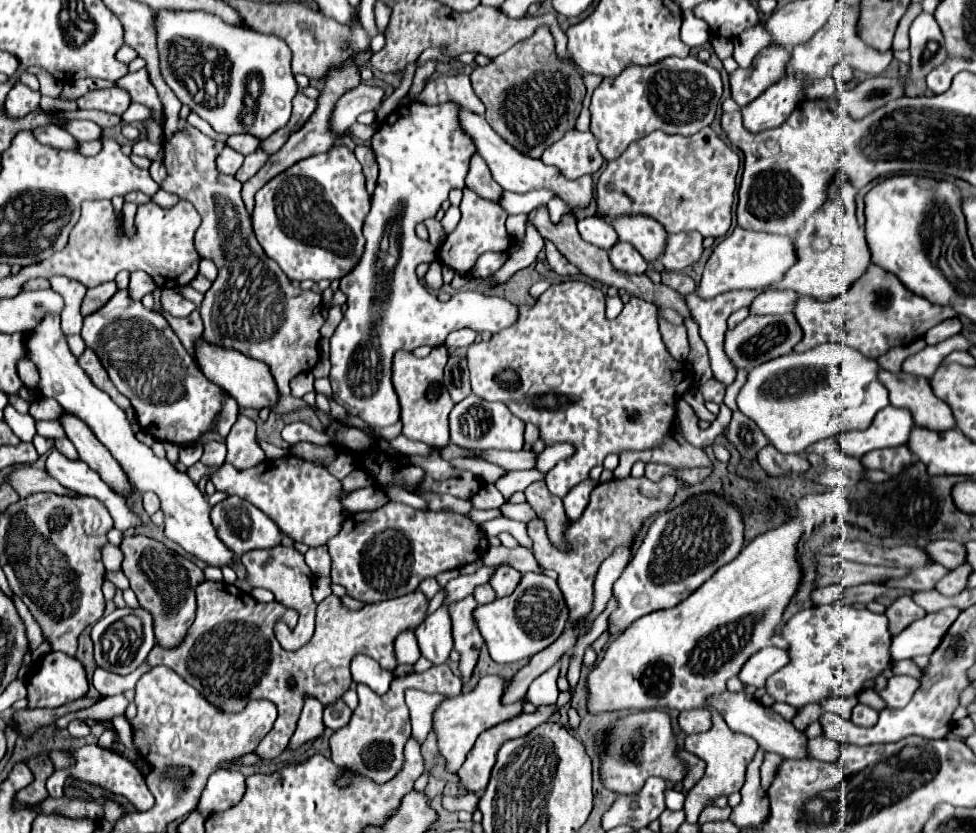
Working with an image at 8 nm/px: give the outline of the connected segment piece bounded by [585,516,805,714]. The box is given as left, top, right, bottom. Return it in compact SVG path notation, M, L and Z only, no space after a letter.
M793 516L781 526L757 536L749 542L737 560L715 572L689 600L665 612L651 612L635 620L621 636L607 648L599 664L587 674L587 710L591 714L619 712L619 710L647 710L651 708L677 708L689 710L705 706L705 696L725 692L725 682L739 674L743 664L761 648L773 646L771 638L781 628L781 616L797 594L803 578L799 564L799 544L805 540L803 516Z

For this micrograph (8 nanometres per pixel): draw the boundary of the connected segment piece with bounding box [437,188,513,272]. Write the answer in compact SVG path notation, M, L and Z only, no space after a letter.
M463 188L463 200L461 200L459 208L461 208L461 220L459 220L457 228L445 238L443 246L437 252L437 258L441 264L451 266L457 272L469 272L483 252L489 252L489 250L505 252L511 248L513 238L505 230L507 212L501 206L483 200L469 188Z

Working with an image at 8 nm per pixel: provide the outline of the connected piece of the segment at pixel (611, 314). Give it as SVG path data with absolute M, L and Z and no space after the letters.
M607 296L607 318L609 318L609 320L617 318L617 316L621 314L621 310L623 310L621 298L619 298L619 296L615 296L615 298L609 298L609 296Z

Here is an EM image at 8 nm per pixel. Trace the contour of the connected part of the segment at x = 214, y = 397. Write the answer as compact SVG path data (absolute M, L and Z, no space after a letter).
M119 290L103 308L85 318L81 338L99 356L115 388L131 400L141 430L159 442L185 446L215 430L213 422L223 410L225 396L217 384L203 376L177 334L169 330L165 336L167 328L161 314L133 302L127 290Z

